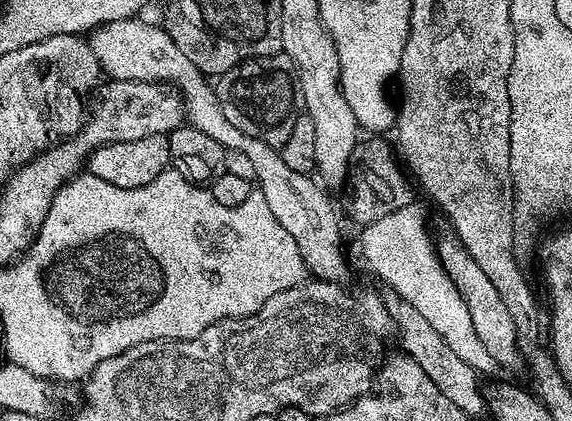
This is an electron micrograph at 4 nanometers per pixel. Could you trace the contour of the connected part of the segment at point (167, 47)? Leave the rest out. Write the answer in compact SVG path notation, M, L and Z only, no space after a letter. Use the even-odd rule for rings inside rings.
M135 17L105 23L89 36L90 48L96 53L103 72L110 79L164 83L177 88L182 96L184 115L189 126L208 133L208 137L220 141L227 151L239 151L250 158L256 169L257 190L264 193L264 201L268 201L268 209L272 209L276 221L280 221L280 225L292 233L307 272L318 281L345 284L350 267L346 264L346 251L342 248L342 227L338 224L338 215L329 197L325 195L327 192L310 175L295 173L291 167L284 165L279 148L256 137L248 137L248 133L240 133L240 129L236 129L236 125L224 117L224 109L220 109L218 92L211 80L200 69L196 69L196 65L192 65L184 53L180 53L165 26L158 24L157 27L144 20Z

